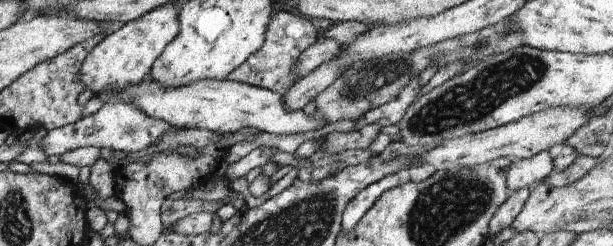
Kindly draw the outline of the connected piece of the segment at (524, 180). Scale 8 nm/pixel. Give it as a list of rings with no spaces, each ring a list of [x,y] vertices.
[[[549,151],[540,152],[526,159],[513,159],[506,176],[509,193],[531,189],[548,177],[553,169],[554,159],[549,155]]]

